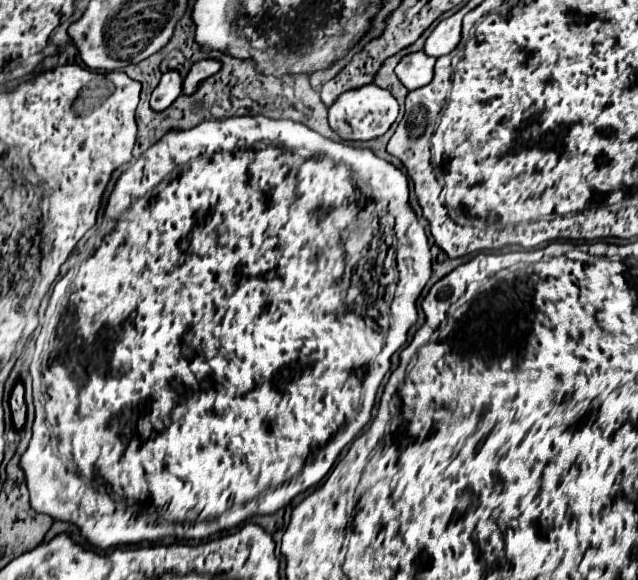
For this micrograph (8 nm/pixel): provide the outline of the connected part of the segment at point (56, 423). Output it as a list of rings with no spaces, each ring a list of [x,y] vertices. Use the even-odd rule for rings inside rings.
[[[266,116],[208,120],[190,130],[168,132],[138,158],[138,164],[122,172],[108,198],[104,224],[100,224],[94,238],[94,252],[82,260],[68,290],[69,279],[63,278],[56,283],[49,299],[42,334],[36,340],[32,358],[32,366],[42,370],[40,374],[48,390],[46,394],[44,386],[36,386],[34,390],[34,434],[20,466],[26,474],[32,508],[54,520],[76,524],[82,536],[102,550],[118,544],[152,542],[164,536],[202,540],[214,532],[230,530],[254,514],[274,514],[288,506],[294,496],[316,486],[328,474],[344,446],[370,420],[376,390],[390,370],[390,358],[404,346],[408,330],[418,318],[416,300],[430,280],[428,238],[408,204],[408,178],[402,170],[370,150],[344,146],[312,132],[304,124]],[[90,314],[102,322],[106,320],[106,324],[118,324],[122,314],[124,332],[120,336],[92,332],[88,328]]]

